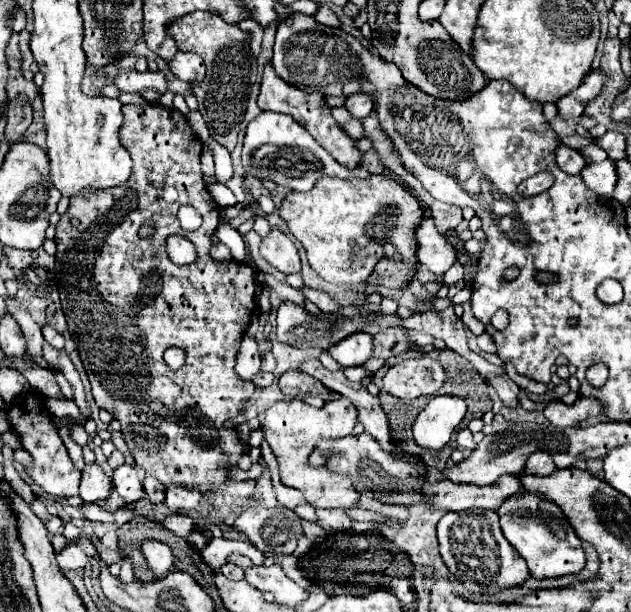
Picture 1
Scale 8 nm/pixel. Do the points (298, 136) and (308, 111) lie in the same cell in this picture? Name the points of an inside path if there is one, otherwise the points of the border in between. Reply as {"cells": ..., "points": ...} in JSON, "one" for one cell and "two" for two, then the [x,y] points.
{"cells":"two","points":[[262,110],[285,113],[286,115],[293,117],[338,163],[340,163],[340,165],[343,165],[348,169],[355,169],[360,166]]}

